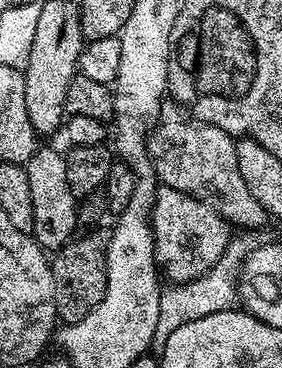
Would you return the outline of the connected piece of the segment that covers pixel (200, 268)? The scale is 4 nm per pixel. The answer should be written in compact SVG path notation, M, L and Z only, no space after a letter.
M161 187L157 191L156 199L152 202L150 223L157 269L162 273L165 281L168 279L168 282L176 286L188 284L199 276L209 275L215 269L212 267L219 262L220 255L228 248L228 231L230 231L228 221L223 220L214 209L206 206L202 201L195 200L194 197L182 194L173 188Z

